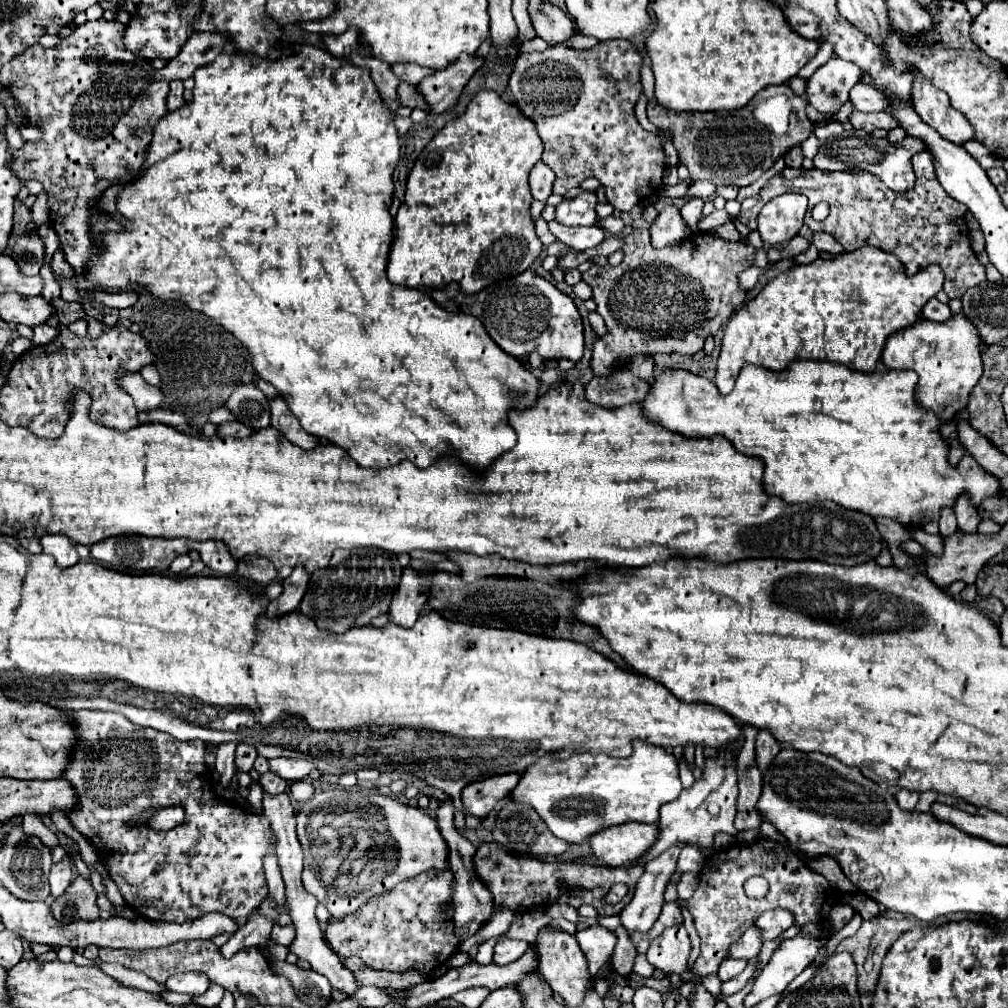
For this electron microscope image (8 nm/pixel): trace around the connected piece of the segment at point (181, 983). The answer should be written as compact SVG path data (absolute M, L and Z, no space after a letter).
M178 973L166 979L166 989L176 993L190 993L194 997L202 995L208 989L210 981L202 977L202 973Z

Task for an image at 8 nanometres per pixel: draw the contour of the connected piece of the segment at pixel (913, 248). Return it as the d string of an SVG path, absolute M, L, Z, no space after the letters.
M926 151L916 153L916 187L910 189L910 191L906 191L906 193L896 193L896 191L888 189L876 175L866 173L866 171L852 169L852 171L834 171L834 173L828 173L828 171L820 171L820 169L806 171L806 169L784 167L778 175L774 175L770 179L768 185L764 185L764 189L762 189L762 203L756 205L752 211L742 211L736 219L742 221L744 225L748 225L750 231L754 231L756 229L756 215L760 213L760 207L764 205L764 201L770 201L772 197L778 197L778 195L788 193L788 191L806 195L812 207L818 201L826 201L830 205L830 215L824 221L816 223L812 219L806 225L812 231L830 233L840 245L844 245L844 251L856 251L860 247L864 247L864 245L878 247L878 249L882 249L886 253L894 253L906 265L906 271L910 275L916 275L920 269L924 269L930 263L940 263L942 265L942 271L946 275L944 291L946 291L946 295L950 299L962 297L962 293L966 293L966 289L970 289L970 287L974 287L974 285L978 285L978 283L982 283L986 279L984 265L980 265L980 261L976 259L976 253L970 247L970 233L968 233L968 227L966 227L966 221L964 221L964 213L968 209L962 203L958 203L956 199L952 199L942 189L942 185L934 177L932 157Z

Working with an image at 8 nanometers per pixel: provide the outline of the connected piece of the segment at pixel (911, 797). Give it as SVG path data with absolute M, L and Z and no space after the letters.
M898 791L896 793L896 799L898 799L898 805L902 807L902 809L906 809L906 811L912 811L914 807L916 807L916 803L918 803L918 793L910 793L910 791Z

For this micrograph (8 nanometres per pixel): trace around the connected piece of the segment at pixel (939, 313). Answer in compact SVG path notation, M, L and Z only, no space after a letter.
M930 299L924 309L922 309L922 317L928 321L936 321L936 323L946 323L952 317L952 311L948 307L948 303L940 303L938 299Z

